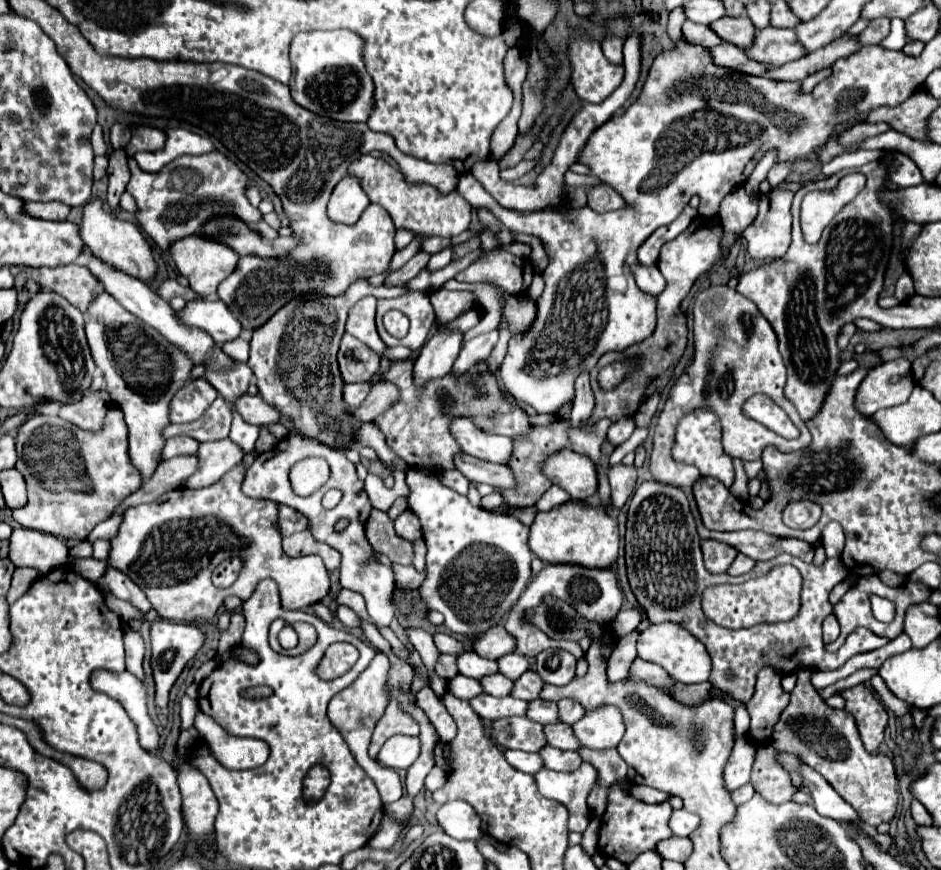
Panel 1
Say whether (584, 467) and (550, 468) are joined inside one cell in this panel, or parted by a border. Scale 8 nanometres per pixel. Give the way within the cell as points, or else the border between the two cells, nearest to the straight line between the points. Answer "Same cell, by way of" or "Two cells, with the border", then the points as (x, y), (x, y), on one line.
Same cell, by way of (567, 467)

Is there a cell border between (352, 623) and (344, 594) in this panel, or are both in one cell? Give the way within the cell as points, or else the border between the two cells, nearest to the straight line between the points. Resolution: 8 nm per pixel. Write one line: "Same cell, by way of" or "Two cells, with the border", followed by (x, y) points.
Two cells, with the border (338, 605), (347, 605), (348, 607), (351, 607), (351, 609), (353, 609), (360, 616), (362, 622)

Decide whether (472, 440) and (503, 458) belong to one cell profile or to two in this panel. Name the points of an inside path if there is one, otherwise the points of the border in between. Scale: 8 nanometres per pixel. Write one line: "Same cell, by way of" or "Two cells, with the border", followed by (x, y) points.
Same cell, by way of (488, 448)

